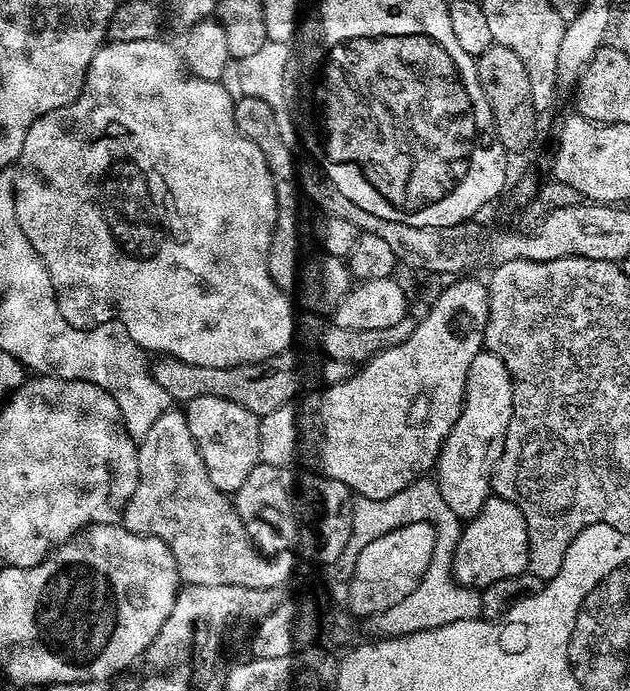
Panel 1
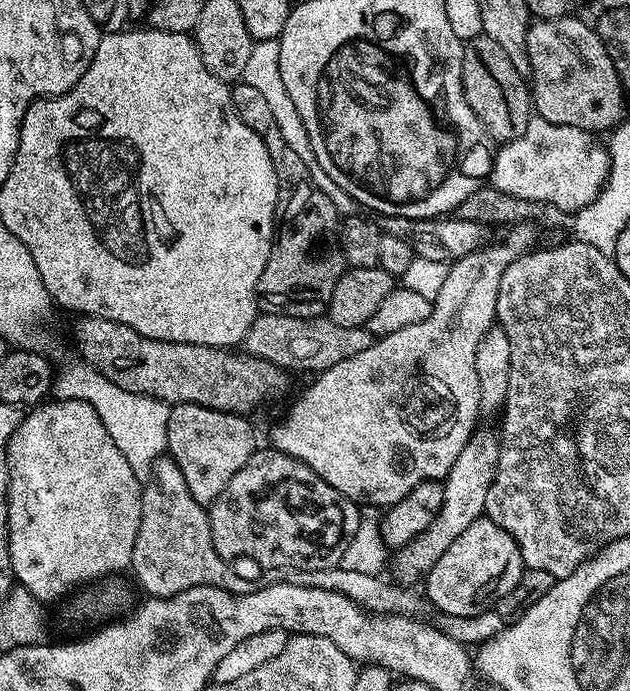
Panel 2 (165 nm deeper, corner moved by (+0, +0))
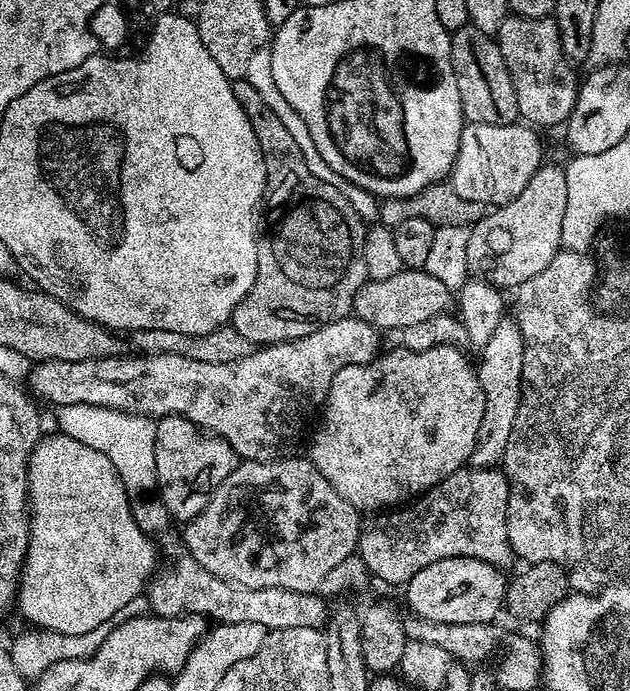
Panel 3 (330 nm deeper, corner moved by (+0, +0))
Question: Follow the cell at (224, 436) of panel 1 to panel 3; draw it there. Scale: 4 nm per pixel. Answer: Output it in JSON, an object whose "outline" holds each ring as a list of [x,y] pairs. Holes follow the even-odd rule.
{"outline":[[[161,416],[156,420],[154,438],[154,470],[156,490],[160,501],[166,506],[173,521],[187,522],[194,519],[210,502],[214,490],[226,482],[226,478],[236,469],[236,451],[221,436],[199,428],[190,418],[181,416]]]}

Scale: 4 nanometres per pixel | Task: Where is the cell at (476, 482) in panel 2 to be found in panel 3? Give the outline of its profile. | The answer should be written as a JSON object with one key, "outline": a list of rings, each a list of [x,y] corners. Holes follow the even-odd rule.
{"outline":[[[515,319],[500,320],[494,330],[494,338],[490,338],[490,342],[479,349],[478,356],[480,364],[476,368],[476,376],[484,391],[484,409],[482,426],[478,426],[478,438],[474,442],[470,464],[473,468],[491,468],[503,461],[506,442],[510,442],[510,434],[514,430],[514,418],[518,418],[524,343]]]}

